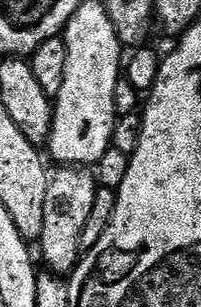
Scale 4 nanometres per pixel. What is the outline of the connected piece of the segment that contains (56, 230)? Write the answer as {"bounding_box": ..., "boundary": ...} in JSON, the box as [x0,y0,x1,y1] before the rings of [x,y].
{"bounding_box":[39,166,99,274],"boundary":[[[61,166],[56,170],[58,172],[54,171],[49,178],[47,202],[43,202],[43,234],[39,247],[41,256],[45,259],[44,267],[48,271],[69,274],[83,255],[83,229],[87,226],[87,218],[91,218],[99,181],[85,166]]]}

